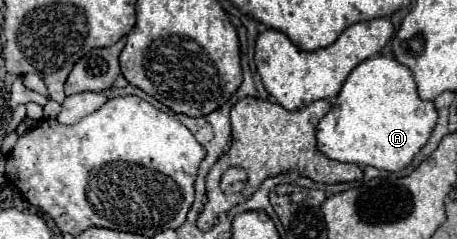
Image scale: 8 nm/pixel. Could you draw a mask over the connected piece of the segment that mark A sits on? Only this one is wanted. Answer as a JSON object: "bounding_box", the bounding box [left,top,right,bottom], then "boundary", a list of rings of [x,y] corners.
{"bounding_box":[315,54,437,173],"boundary":[[[378,54],[359,63],[345,79],[339,95],[333,101],[333,109],[317,123],[315,129],[317,147],[325,157],[333,161],[349,161],[361,167],[371,165],[395,173],[403,171],[411,163],[411,159],[421,151],[421,147],[427,143],[435,127],[435,121],[437,121],[435,105],[433,101],[419,99],[411,71],[405,65],[397,63],[393,57]]]}

